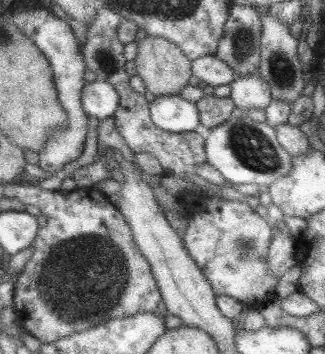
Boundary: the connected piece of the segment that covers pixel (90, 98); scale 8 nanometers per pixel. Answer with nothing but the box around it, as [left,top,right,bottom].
[81,80,119,121]

